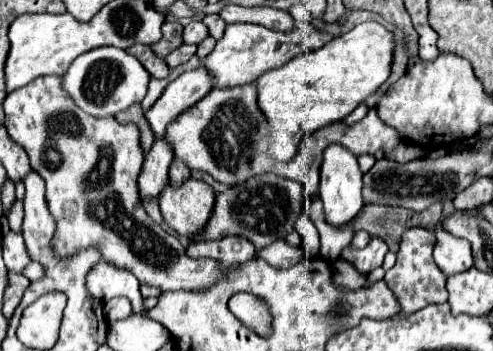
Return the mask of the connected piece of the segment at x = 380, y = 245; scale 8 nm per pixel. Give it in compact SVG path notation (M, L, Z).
M372 237L372 241L368 243L368 247L364 247L364 249L356 249L356 247L352 247L352 245L344 247L342 253L340 253L340 259L352 263L352 265L356 267L356 271L368 275L368 273L372 273L376 267L382 265L386 253L388 253L386 243L384 243L380 237Z

